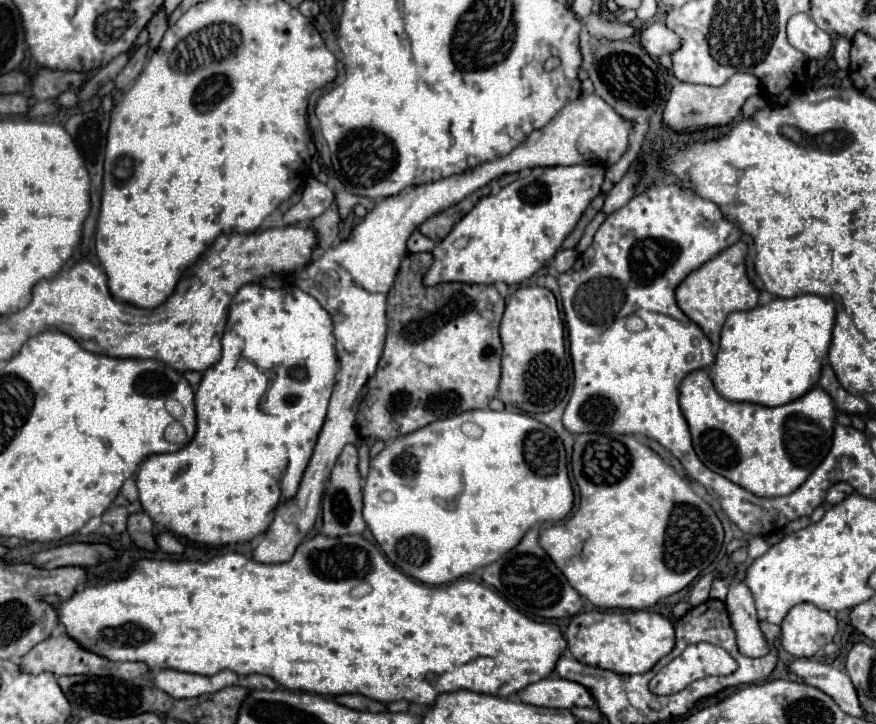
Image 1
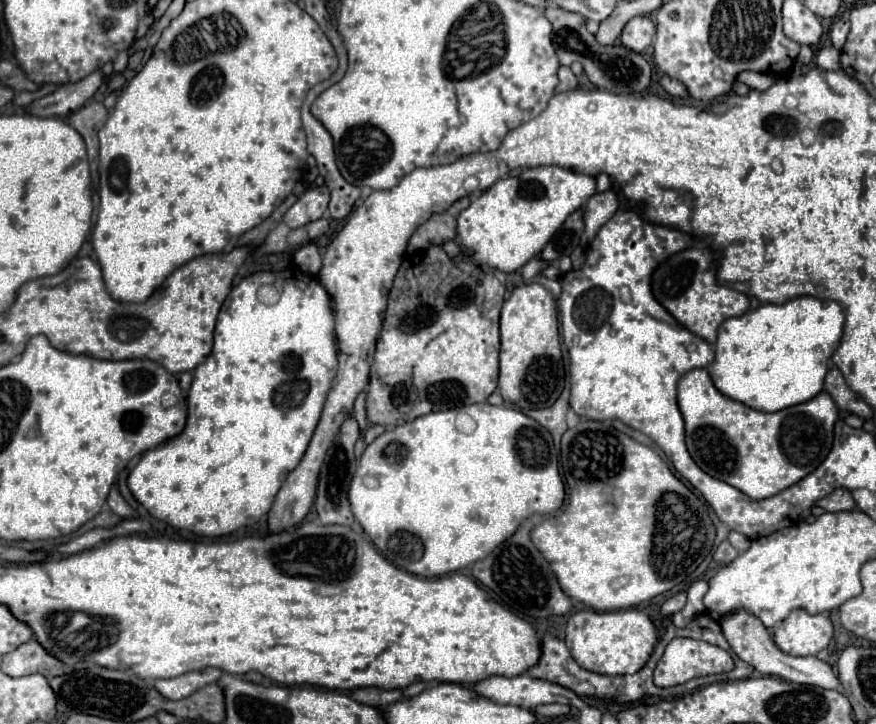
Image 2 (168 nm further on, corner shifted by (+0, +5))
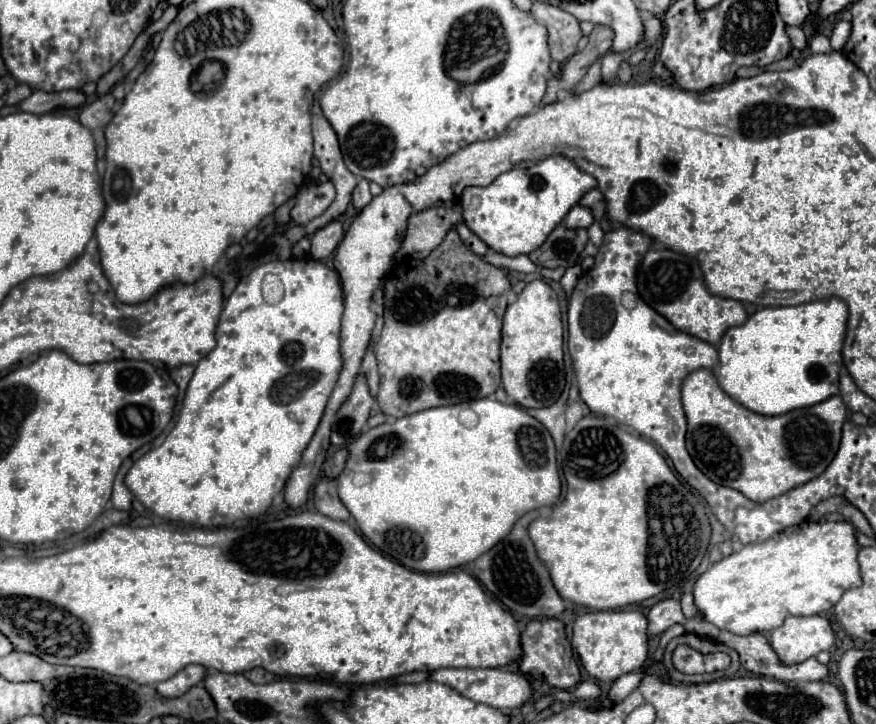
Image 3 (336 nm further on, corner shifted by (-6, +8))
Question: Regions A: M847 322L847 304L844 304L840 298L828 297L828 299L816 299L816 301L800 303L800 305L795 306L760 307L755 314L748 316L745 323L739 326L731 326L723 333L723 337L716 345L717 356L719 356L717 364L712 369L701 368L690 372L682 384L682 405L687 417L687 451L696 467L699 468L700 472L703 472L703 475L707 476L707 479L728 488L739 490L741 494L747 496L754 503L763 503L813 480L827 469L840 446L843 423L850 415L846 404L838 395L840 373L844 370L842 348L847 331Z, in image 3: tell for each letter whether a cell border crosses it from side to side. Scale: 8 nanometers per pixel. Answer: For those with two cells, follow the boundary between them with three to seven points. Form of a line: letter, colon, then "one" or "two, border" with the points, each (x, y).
A: two, border (712, 369), (718, 385), (726, 393), (745, 407), (765, 415), (781, 414), (837, 395)

